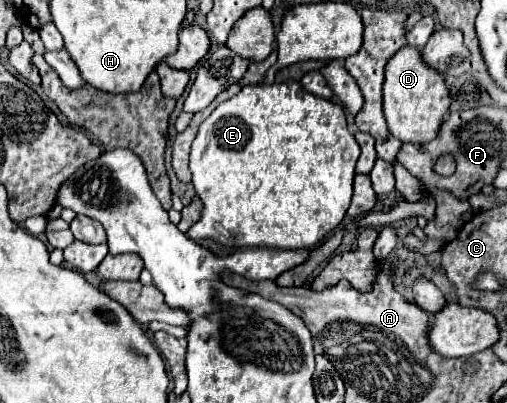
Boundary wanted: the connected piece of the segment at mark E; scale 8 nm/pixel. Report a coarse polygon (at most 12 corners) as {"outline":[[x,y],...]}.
{"outline":[[246,85],[192,143],[190,239],[310,249],[352,201],[340,103]]}

